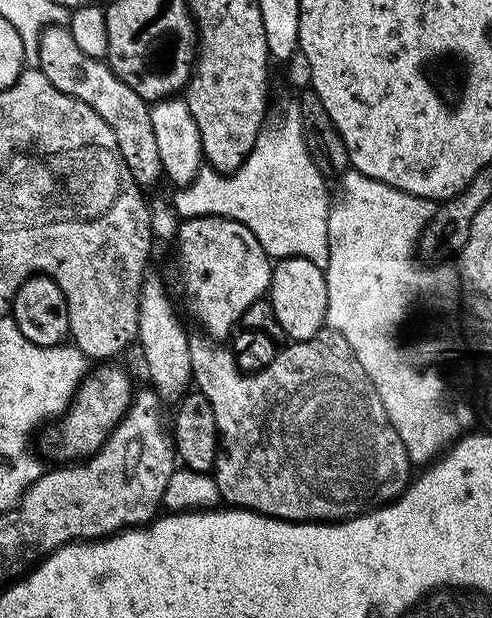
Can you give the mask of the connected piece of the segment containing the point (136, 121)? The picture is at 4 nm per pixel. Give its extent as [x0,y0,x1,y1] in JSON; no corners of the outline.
[37,23,160,158]

